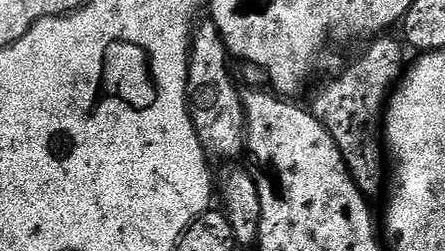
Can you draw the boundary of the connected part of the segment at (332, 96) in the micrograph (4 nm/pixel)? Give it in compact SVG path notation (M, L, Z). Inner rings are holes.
M390 37L375 38L369 44L371 47L355 63L348 64L331 83L324 84L315 93L312 104L314 115L325 125L328 133L332 133L341 149L354 184L367 197L373 197L382 187L384 147L380 142L380 120L396 84L404 74L403 44L386 38Z

